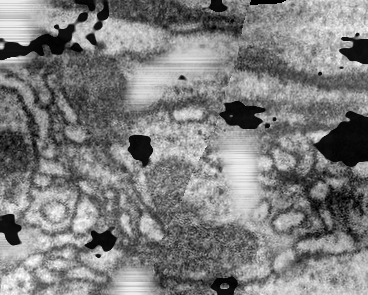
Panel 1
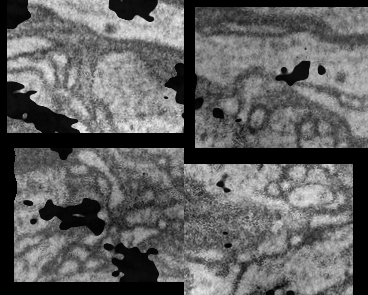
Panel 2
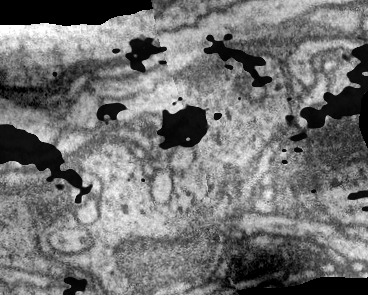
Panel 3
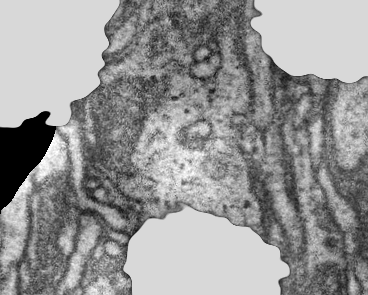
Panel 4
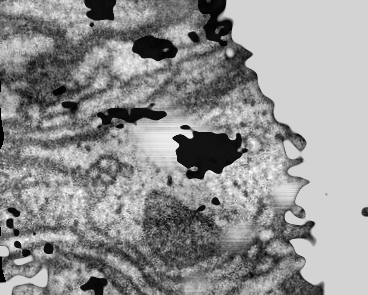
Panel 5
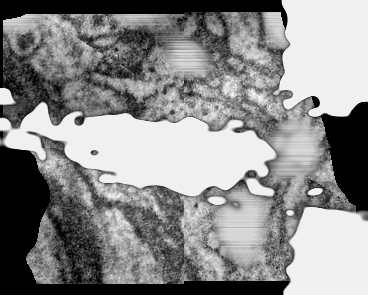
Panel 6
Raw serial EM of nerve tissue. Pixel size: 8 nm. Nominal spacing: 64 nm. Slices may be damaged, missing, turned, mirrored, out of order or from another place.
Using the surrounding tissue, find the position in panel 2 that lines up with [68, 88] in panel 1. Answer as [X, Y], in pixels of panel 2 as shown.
[91, 71]

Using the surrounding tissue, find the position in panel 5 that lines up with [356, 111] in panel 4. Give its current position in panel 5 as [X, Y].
[126, 10]

